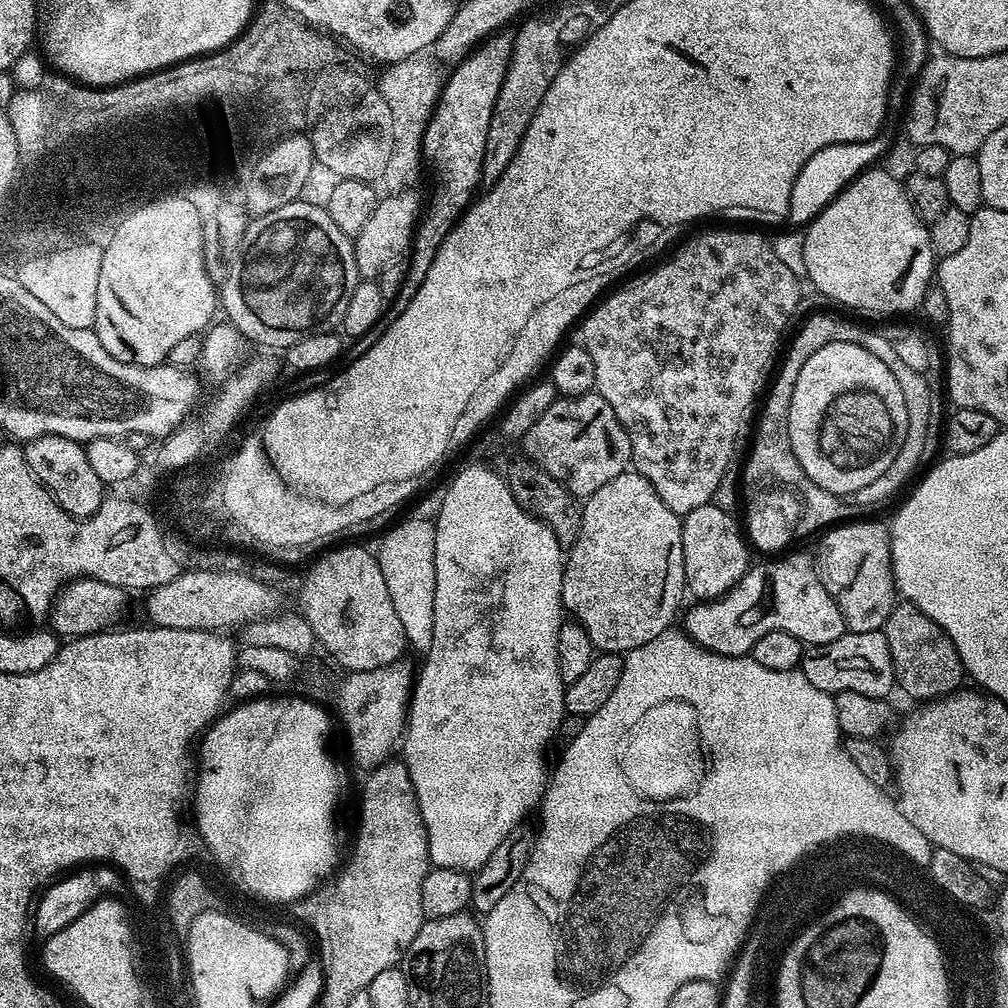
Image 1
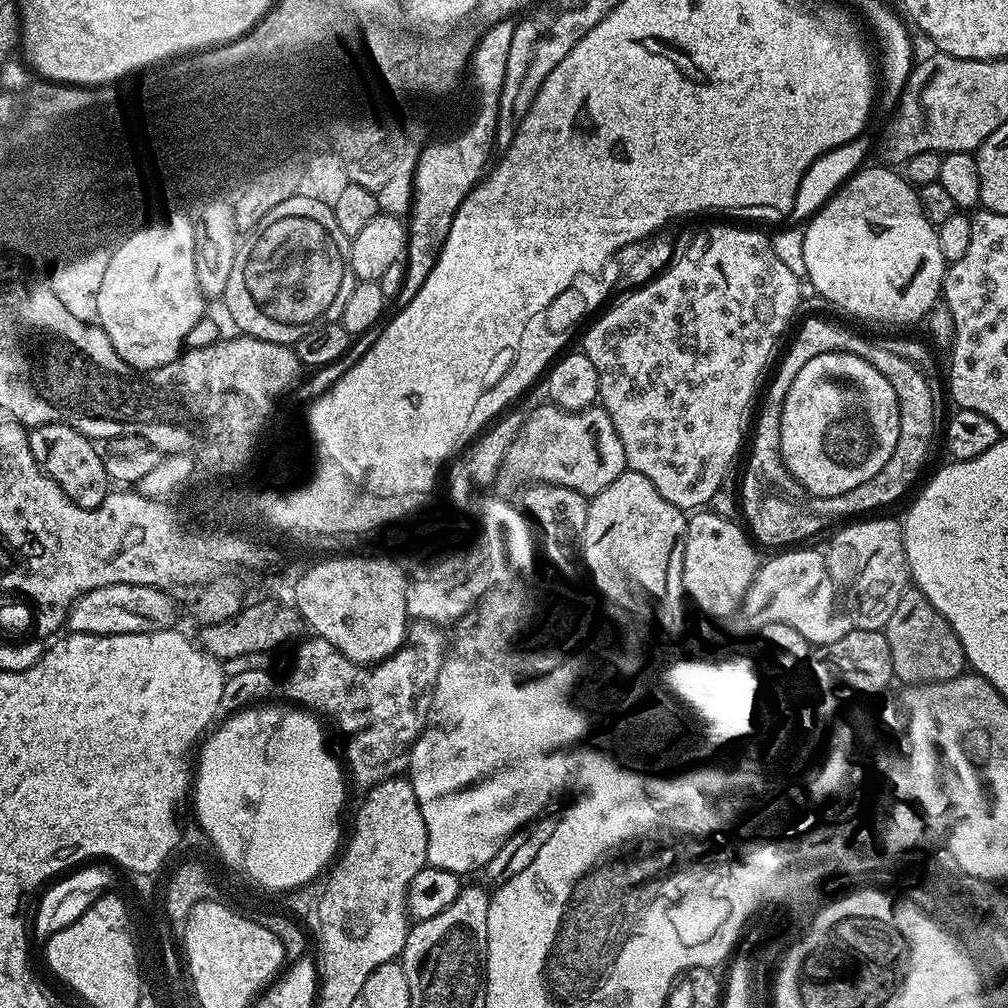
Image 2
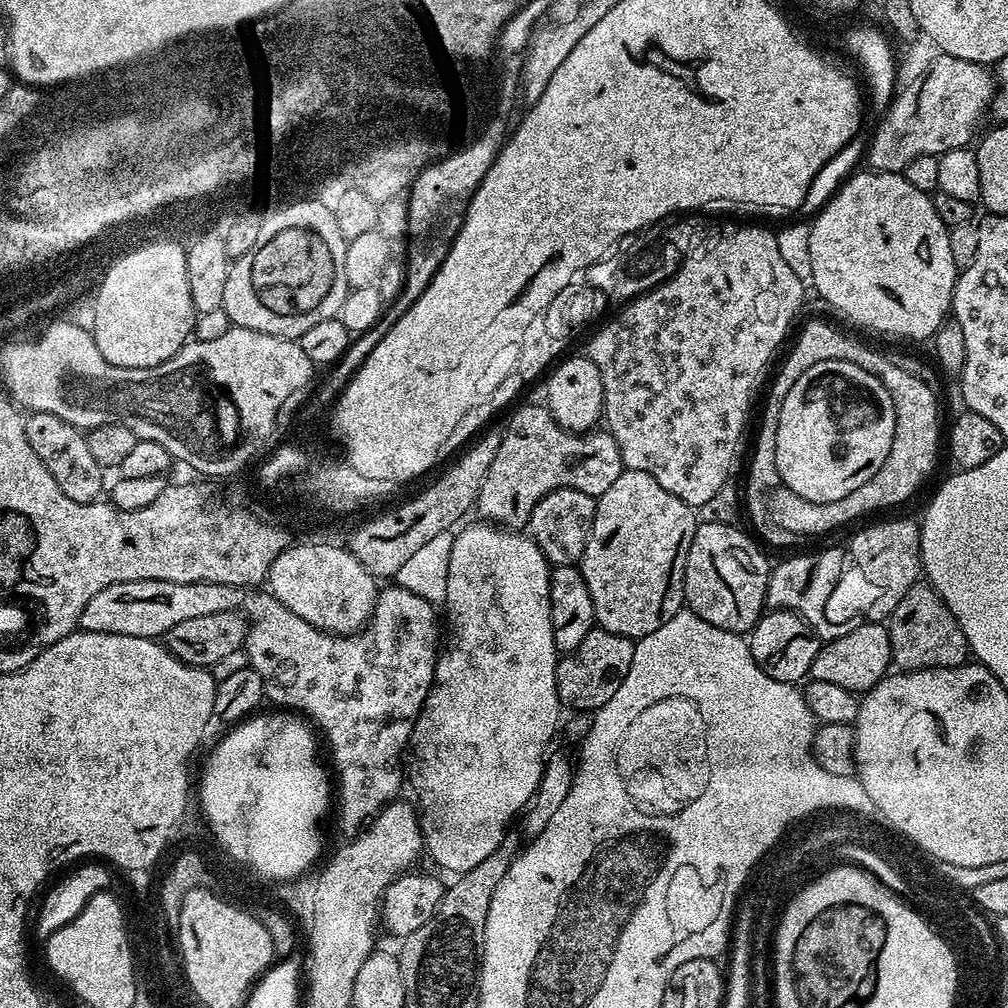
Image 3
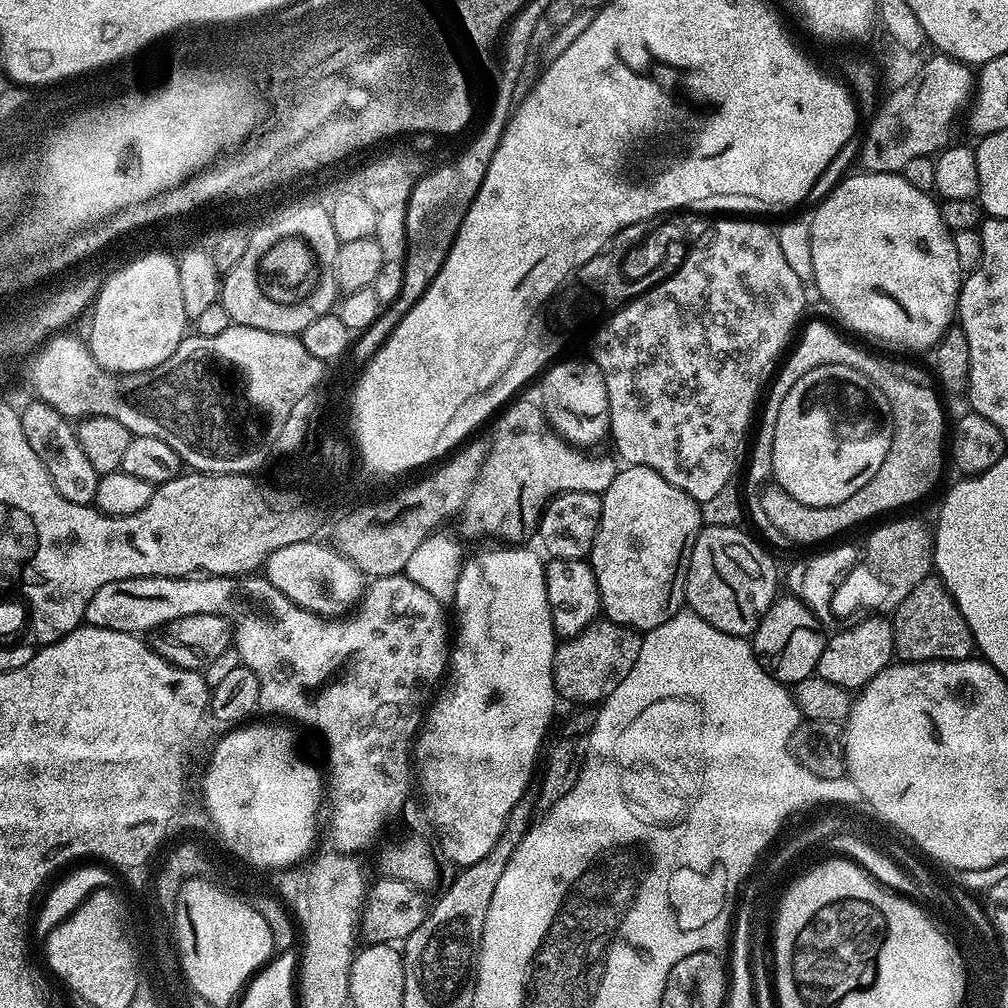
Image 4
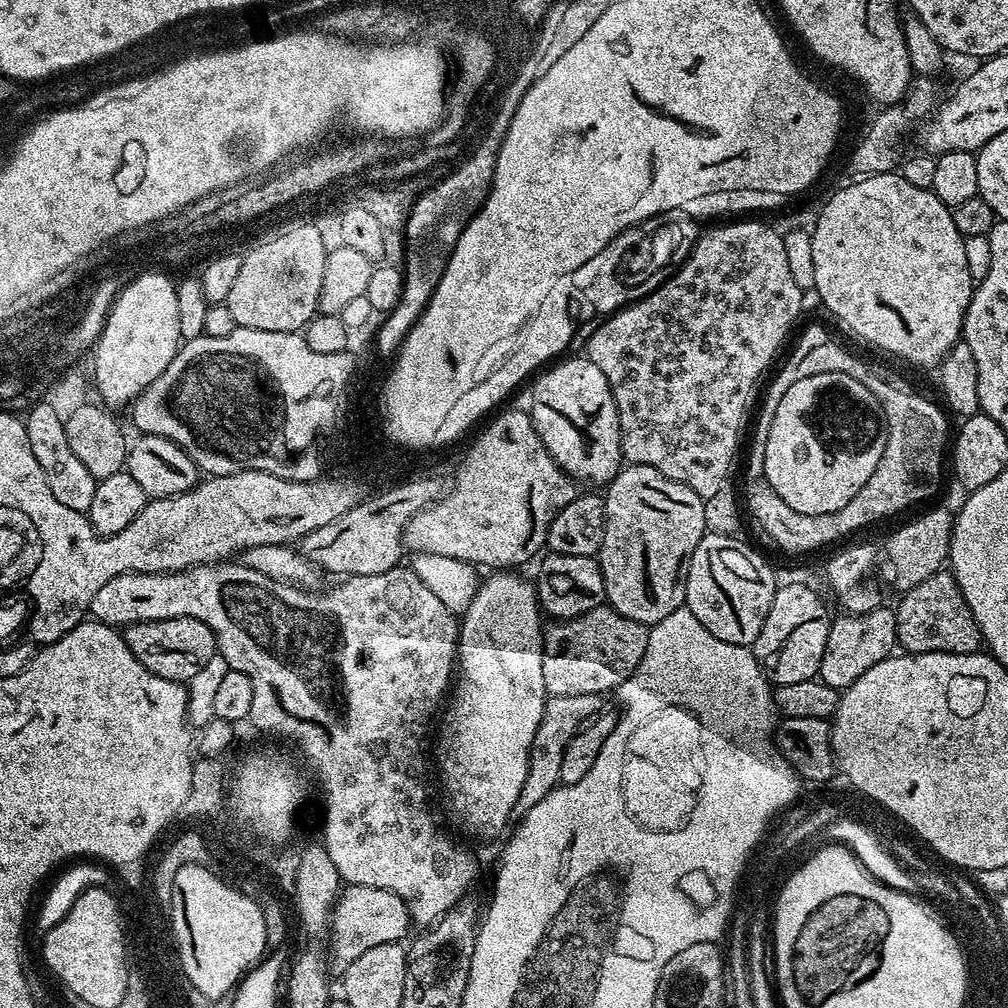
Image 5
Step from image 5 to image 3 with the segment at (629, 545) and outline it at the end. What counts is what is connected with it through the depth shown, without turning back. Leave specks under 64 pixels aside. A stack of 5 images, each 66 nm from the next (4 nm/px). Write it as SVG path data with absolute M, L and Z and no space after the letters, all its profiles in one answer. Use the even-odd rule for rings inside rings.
M642 470L621 471L614 486L598 497L592 523L592 535L586 542L579 570L584 576L594 602L596 624L603 631L629 638L639 638L658 630L662 622L670 622L685 607L684 571L686 554L698 527L697 513L682 498L664 490Z

